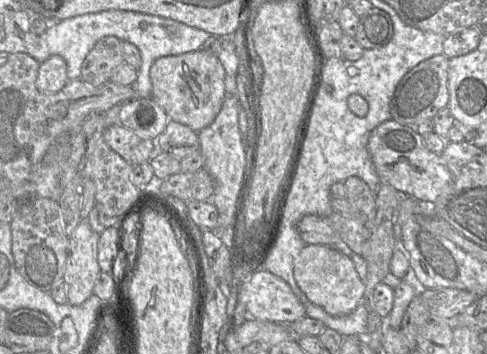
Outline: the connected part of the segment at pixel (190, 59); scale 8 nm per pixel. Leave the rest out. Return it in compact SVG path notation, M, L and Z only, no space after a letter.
M192 51L175 56L160 57L149 70L152 98L165 111L168 119L183 124L195 132L208 127L221 110L226 98L225 71L217 55Z

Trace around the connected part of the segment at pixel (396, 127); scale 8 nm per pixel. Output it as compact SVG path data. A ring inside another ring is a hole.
M387 120L372 131L367 147L381 183L388 183L398 191L431 203L449 189L452 175L440 154L430 151L421 135L410 126Z

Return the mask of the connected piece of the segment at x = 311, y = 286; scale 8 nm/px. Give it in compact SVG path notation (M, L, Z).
M306 244L294 260L293 275L308 300L331 316L347 315L363 303L365 285L359 278L350 256L337 248Z

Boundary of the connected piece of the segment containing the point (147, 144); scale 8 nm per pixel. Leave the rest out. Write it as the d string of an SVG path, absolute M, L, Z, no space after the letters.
M121 124L107 127L102 140L131 166L138 166L153 158L153 140L142 139Z

